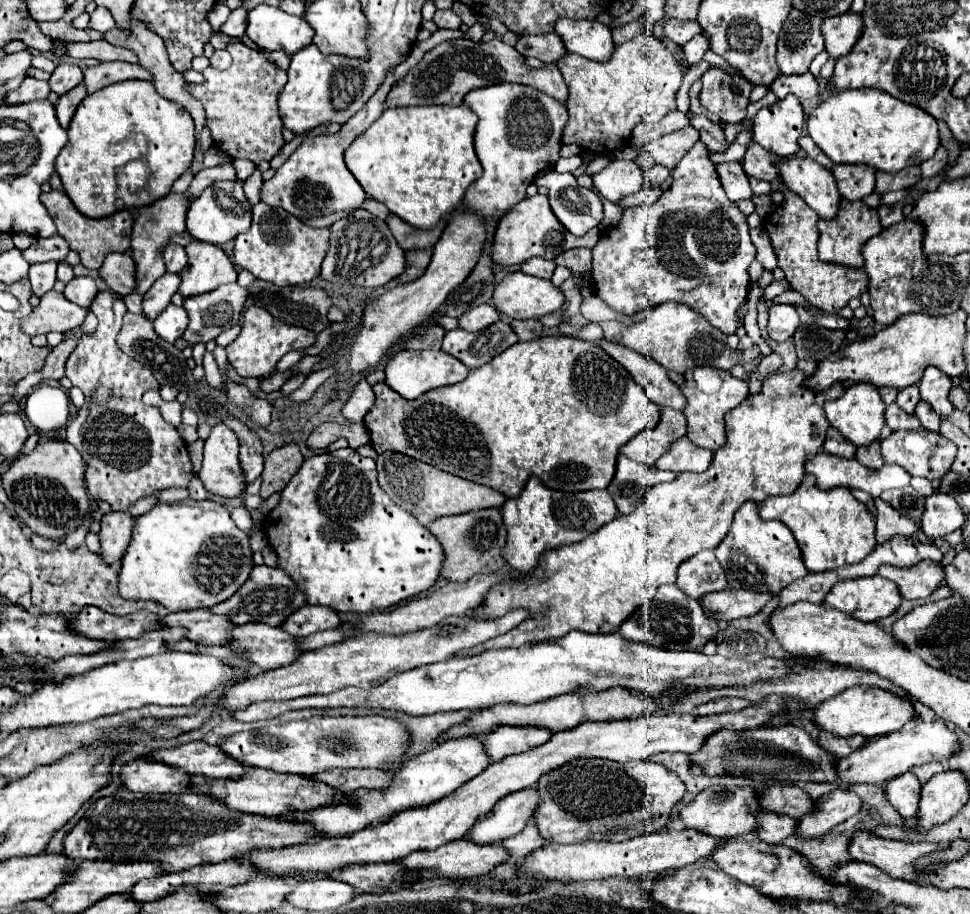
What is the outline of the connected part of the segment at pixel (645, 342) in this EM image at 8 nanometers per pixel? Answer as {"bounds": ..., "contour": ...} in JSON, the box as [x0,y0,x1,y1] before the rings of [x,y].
{"bounds":[618,302,760,374],"contour":[[[668,302],[664,306],[652,308],[648,318],[638,324],[628,326],[622,332],[622,338],[618,342],[620,342],[620,346],[632,348],[632,350],[644,354],[646,358],[658,362],[666,370],[674,370],[678,374],[684,374],[688,368],[696,366],[698,362],[702,362],[702,366],[730,370],[732,366],[740,364],[742,360],[754,360],[760,356],[758,346],[754,346],[750,350],[730,350],[730,346],[726,344],[726,336],[720,330],[710,326],[700,314],[696,314],[688,306],[676,304],[676,302]]]}

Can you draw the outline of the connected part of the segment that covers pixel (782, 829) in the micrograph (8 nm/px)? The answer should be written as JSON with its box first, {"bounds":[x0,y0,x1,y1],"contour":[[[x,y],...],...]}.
{"bounds":[756,812,796,844],"contour":[[[776,812],[760,814],[758,826],[756,826],[760,840],[764,840],[768,844],[780,844],[784,838],[792,836],[794,830],[796,830],[796,820],[776,814]]]}

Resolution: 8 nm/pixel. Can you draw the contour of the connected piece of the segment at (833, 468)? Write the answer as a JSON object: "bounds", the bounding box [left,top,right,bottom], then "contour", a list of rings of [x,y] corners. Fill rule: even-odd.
{"bounds":[806,452,910,498],"contour":[[[818,452],[814,458],[810,458],[806,462],[806,472],[812,474],[816,478],[816,484],[824,490],[834,488],[834,486],[844,486],[844,488],[860,488],[864,492],[868,492],[872,498],[878,498],[886,488],[900,488],[902,484],[910,484],[910,474],[902,468],[902,466],[892,466],[892,464],[884,464],[878,470],[866,468],[860,462],[856,462],[854,458],[840,458],[840,456],[832,456],[826,452]]]}

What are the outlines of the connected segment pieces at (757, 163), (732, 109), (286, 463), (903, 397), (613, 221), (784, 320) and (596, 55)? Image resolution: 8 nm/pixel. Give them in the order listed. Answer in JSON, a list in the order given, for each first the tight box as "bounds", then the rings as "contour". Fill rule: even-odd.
[{"bounds":[744,142,778,182],"contour":[[[756,142],[748,146],[748,152],[744,156],[744,170],[748,176],[754,176],[766,182],[772,182],[778,176],[776,158]]]},{"bounds":[698,66,752,124],"contour":[[[712,66],[702,76],[702,90],[698,94],[700,104],[714,112],[726,124],[738,124],[746,118],[750,104],[752,84],[746,78],[732,76],[722,68]]]},{"bounds":[260,444,304,500],"contour":[[[286,444],[286,446],[276,448],[270,454],[266,454],[260,496],[266,500],[274,492],[284,490],[288,480],[300,470],[302,462],[304,462],[304,456],[300,454],[296,444]]]},{"bounds":[896,384,920,414],"contour":[[[914,384],[914,386],[908,386],[908,388],[904,388],[904,390],[898,390],[896,404],[898,404],[904,412],[914,414],[914,408],[916,408],[918,402],[920,402],[920,390],[918,390],[916,384]]]},{"bounds":[602,198,626,228],"contour":[[[602,198],[602,202],[604,202],[604,220],[602,220],[602,228],[610,228],[610,226],[616,226],[618,222],[620,222],[620,218],[622,218],[622,214],[624,214],[624,210],[626,208],[622,208],[622,206],[618,206],[618,204],[612,204],[612,202],[608,202],[608,200],[604,200]]]},{"bounds":[768,304,800,342],"contour":[[[776,304],[770,308],[770,322],[768,322],[768,336],[776,342],[786,342],[798,330],[800,320],[798,312],[790,304]]]},{"bounds":[556,18,614,60],"contour":[[[560,18],[556,22],[556,32],[564,40],[568,52],[580,54],[584,58],[610,60],[614,52],[610,28],[598,20]]]}]

